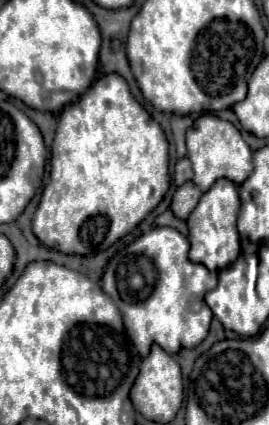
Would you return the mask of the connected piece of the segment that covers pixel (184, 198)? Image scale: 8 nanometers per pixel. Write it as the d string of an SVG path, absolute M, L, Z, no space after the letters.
M194 182L182 184L182 186L176 190L174 198L172 198L172 206L170 206L170 208L172 208L174 216L180 218L180 220L186 220L188 214L192 212L192 208L198 204L200 196L202 196L202 192L200 192L200 188L196 188Z

